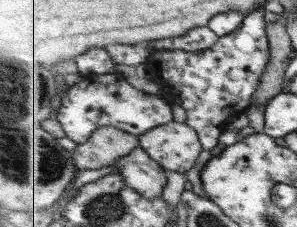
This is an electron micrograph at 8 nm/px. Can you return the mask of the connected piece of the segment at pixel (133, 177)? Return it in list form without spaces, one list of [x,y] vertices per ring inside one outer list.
[[[141,147],[133,150],[113,165],[127,186],[137,190],[141,196],[159,198],[164,196],[163,191],[167,186],[167,170],[161,164],[155,162]]]

